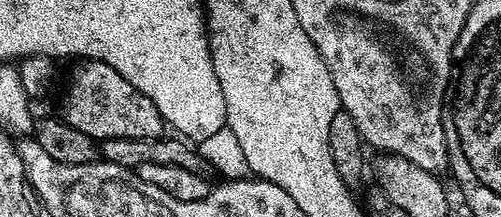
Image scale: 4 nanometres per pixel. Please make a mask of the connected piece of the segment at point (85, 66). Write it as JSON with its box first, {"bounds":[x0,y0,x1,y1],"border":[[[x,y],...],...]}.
{"bounds":[61,58,165,140],"border":[[[88,58],[78,63],[79,67],[71,74],[71,83],[67,86],[67,99],[63,102],[61,117],[77,132],[85,132],[85,136],[96,140],[108,138],[162,138],[165,134],[165,123],[157,104],[145,96],[121,72],[117,72],[109,64],[99,62],[96,58]]]}

